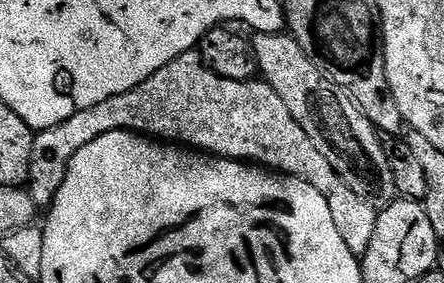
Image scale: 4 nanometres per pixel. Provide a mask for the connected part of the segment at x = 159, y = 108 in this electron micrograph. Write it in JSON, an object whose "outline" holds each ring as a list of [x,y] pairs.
{"outline":[[[192,50],[173,58],[173,62],[157,70],[157,74],[138,84],[131,92],[105,98],[105,102],[97,102],[97,106],[73,114],[73,118],[61,122],[55,128],[46,128],[36,135],[33,142],[33,158],[25,185],[25,191],[30,194],[36,209],[50,209],[57,190],[61,190],[61,182],[65,178],[73,154],[77,154],[81,146],[89,146],[89,142],[101,138],[101,134],[110,132],[138,132],[141,136],[154,138],[160,142],[170,142],[176,146],[186,146],[188,149],[198,150],[215,158],[246,162],[262,166],[276,174],[304,180],[306,184],[319,191],[325,202],[329,202],[329,214],[333,214],[333,226],[337,226],[337,234],[341,234],[345,246],[349,246],[354,256],[361,258],[369,248],[369,238],[373,238],[375,229],[376,209],[370,208],[357,197],[357,194],[349,190],[349,186],[345,186],[335,165],[327,161],[321,150],[317,150],[313,138],[309,138],[309,134],[301,130],[293,114],[289,114],[289,109],[285,107],[285,102],[277,98],[277,94],[266,81],[233,82],[221,78],[211,71],[198,51]]]}

